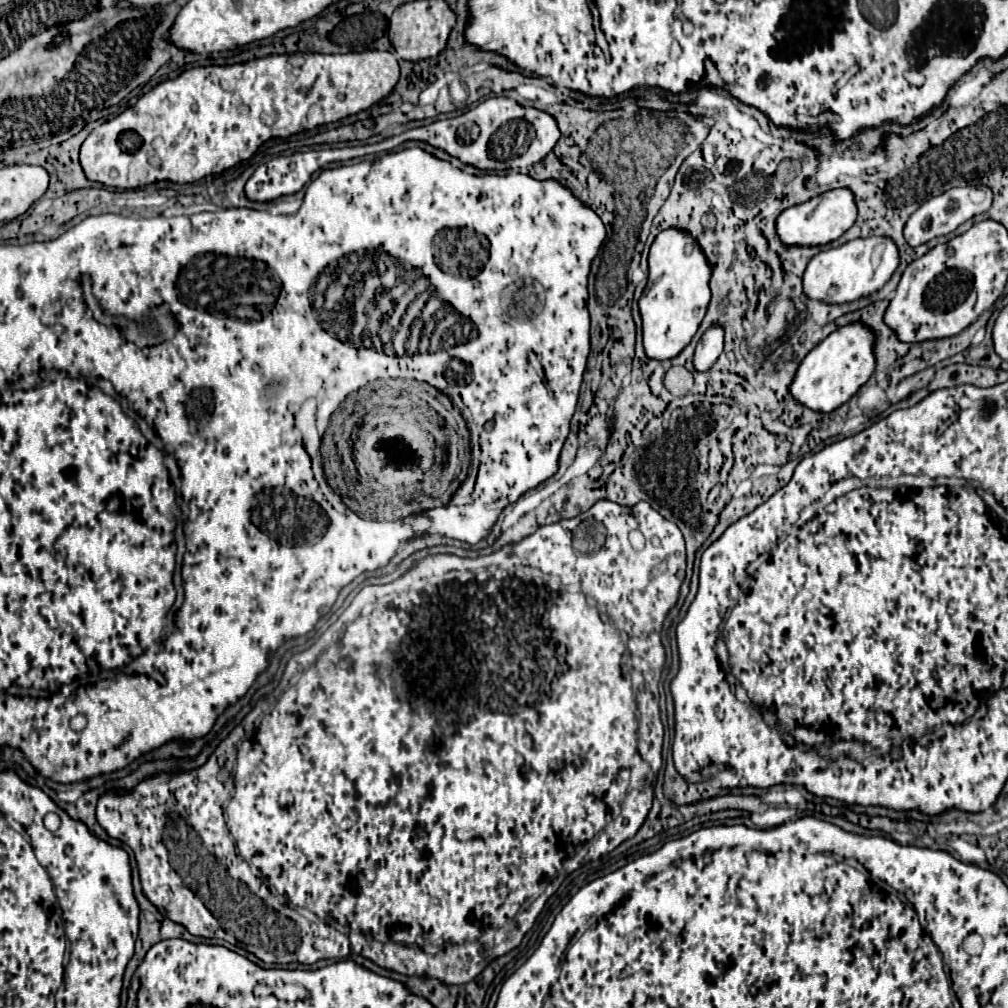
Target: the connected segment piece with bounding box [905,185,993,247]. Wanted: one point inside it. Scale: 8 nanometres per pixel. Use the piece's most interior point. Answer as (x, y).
(940, 215)

